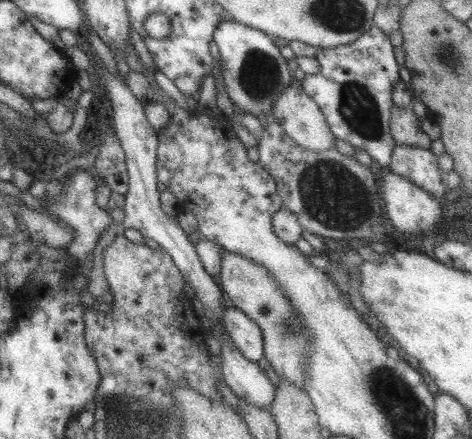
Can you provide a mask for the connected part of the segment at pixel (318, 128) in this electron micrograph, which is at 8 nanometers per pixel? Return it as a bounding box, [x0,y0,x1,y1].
[269,84,335,152]

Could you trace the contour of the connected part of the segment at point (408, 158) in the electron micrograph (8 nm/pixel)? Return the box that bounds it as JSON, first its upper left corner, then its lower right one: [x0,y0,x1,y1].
[387,144,449,200]

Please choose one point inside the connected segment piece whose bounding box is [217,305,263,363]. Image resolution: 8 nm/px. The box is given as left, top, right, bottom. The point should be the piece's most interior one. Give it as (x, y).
(245, 334)

